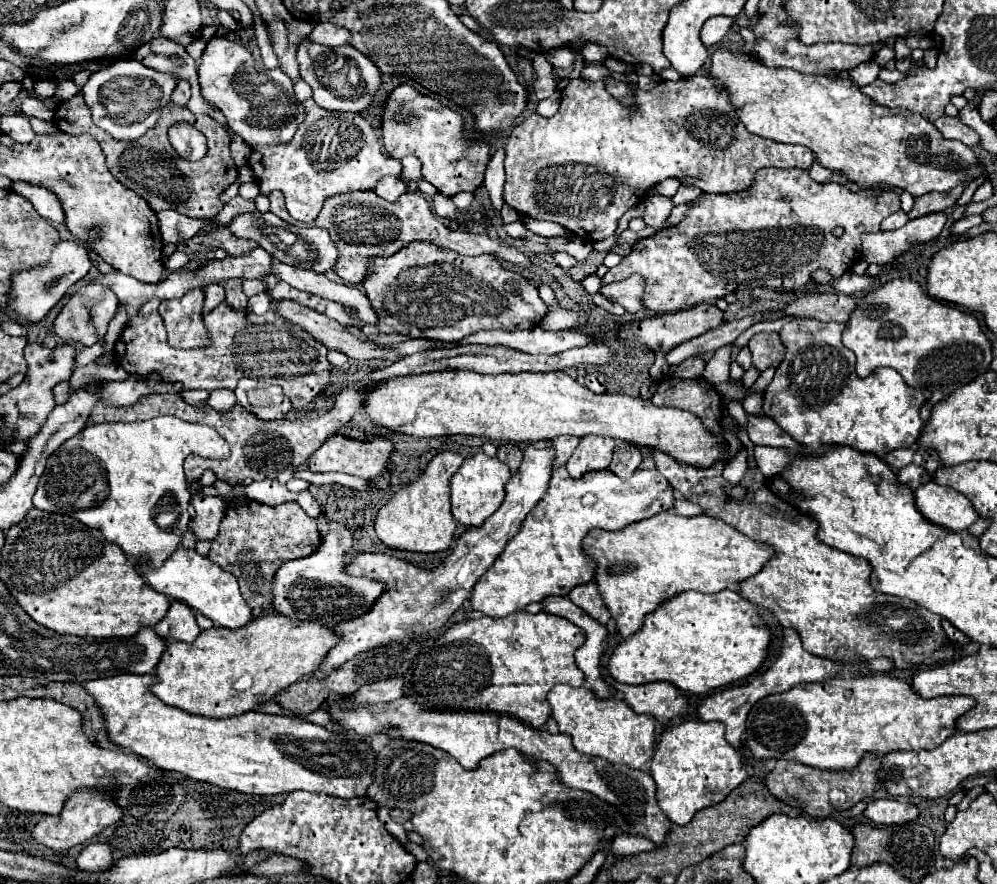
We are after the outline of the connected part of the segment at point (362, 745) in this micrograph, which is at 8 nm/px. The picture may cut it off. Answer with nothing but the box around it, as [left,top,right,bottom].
[83,674,377,798]

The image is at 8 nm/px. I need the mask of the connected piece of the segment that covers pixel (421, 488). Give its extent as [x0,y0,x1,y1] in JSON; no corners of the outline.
[375,452,463,552]

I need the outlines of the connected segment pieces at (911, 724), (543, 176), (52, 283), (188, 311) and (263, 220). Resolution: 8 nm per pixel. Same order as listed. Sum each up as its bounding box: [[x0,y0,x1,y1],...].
[[747,674,975,770],[505,74,813,242],[7,240,93,322],[159,290,209,348],[229,212,339,274]]

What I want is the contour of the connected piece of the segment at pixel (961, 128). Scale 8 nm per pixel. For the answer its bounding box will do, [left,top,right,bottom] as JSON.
[935,114,981,148]

